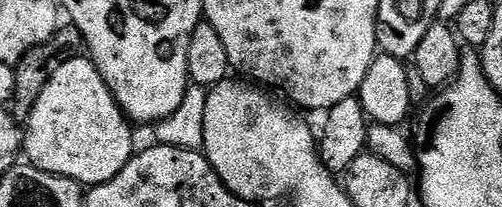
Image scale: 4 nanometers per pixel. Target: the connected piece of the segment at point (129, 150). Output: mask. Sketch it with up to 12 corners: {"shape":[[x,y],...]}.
{"shape":[[86,56],[60,61],[22,130],[22,156],[84,187],[136,152]]}

